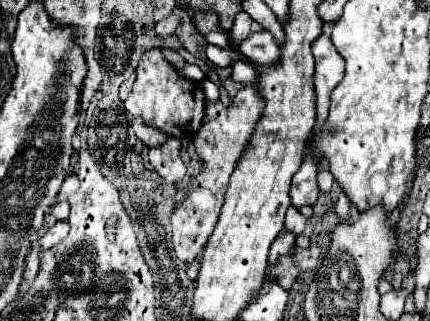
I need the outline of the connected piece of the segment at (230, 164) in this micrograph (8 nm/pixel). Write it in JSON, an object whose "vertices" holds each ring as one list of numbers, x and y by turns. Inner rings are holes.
{"vertices":[[259,88,239,90,229,108,223,108,220,101,217,104,207,104,203,126,199,128,199,134,195,134,195,140,193,140,197,154,201,156,201,160,205,164,205,172,201,176,197,176,195,182,189,184,187,198,175,206,175,212,171,216,173,248,175,248,175,254,179,260,191,262,201,254,201,250,221,214,223,196,225,196,225,190,229,184,229,174,233,172,237,160,243,154,245,144,249,142,261,114,263,114,263,106,265,106,265,102,263,102,263,96,259,94]]}

